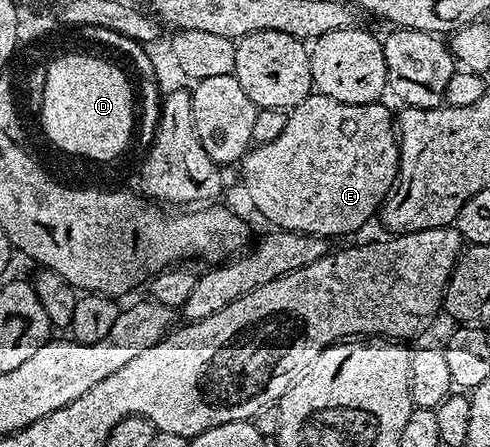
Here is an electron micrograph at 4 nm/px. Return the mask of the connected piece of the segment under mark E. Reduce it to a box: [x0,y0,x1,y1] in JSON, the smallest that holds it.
[240,93,398,235]

